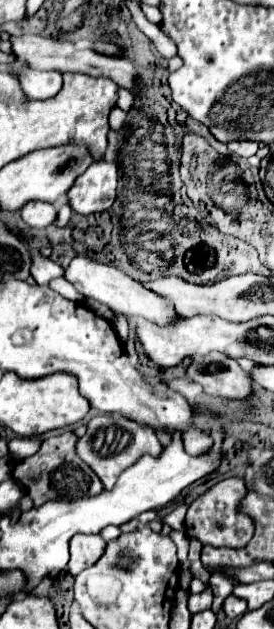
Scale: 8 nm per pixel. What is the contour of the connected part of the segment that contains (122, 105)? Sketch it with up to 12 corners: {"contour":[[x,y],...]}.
{"contour":[[119,89],[119,109],[125,113],[135,109],[135,97]]}

